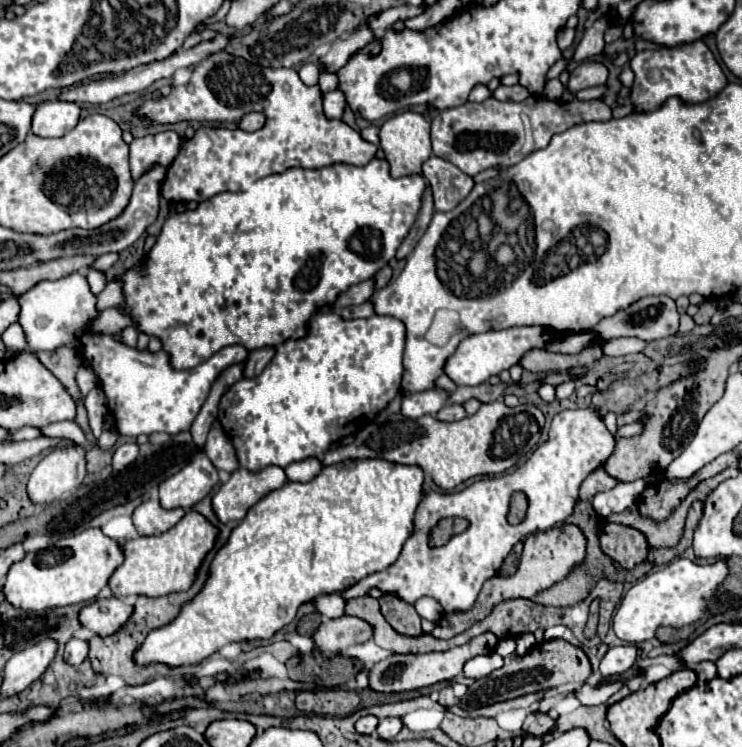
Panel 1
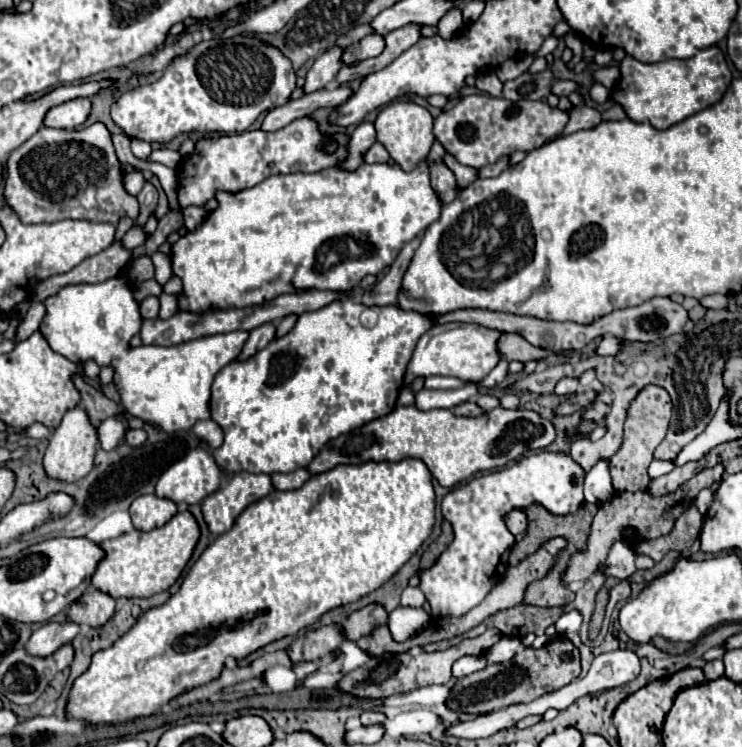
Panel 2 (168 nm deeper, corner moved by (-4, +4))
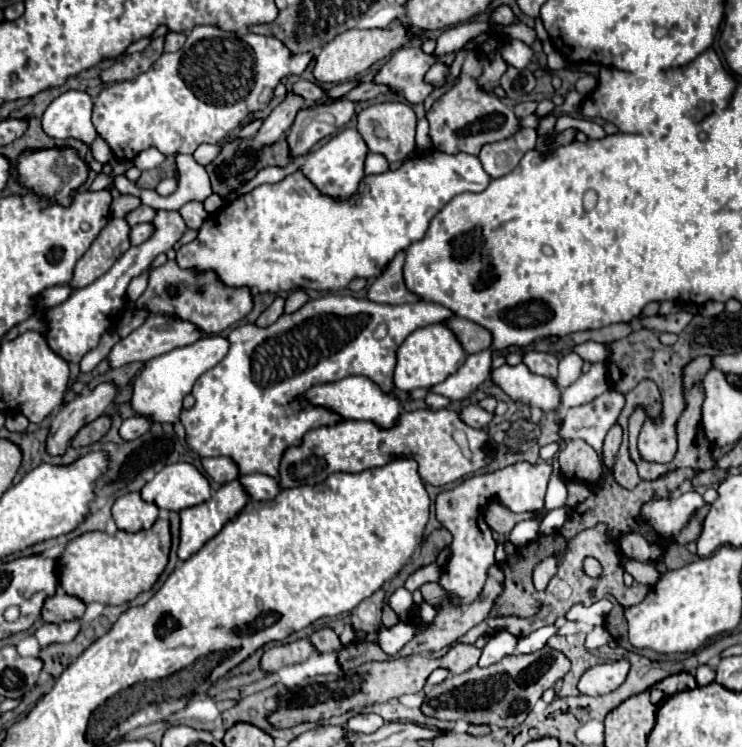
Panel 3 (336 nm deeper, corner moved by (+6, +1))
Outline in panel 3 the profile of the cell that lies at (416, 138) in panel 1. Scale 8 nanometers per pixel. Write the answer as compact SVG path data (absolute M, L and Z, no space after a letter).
M382 102L364 108L358 114L358 132L370 152L382 154L388 162L404 162L416 150L416 114L404 102Z

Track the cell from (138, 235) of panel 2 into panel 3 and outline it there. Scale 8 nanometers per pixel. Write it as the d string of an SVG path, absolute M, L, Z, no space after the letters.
M136 224L130 228L130 244L138 246L144 240L148 240L152 234L152 224Z

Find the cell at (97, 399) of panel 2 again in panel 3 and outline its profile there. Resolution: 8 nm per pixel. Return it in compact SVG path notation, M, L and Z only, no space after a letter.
M102 414L100 418L96 418L94 422L86 424L72 440L72 446L74 448L84 448L84 446L90 446L94 442L98 442L112 426L112 416L110 414Z

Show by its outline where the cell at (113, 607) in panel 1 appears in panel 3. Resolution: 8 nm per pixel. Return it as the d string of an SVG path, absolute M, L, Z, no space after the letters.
M58 590L52 598L48 598L44 602L44 608L42 608L42 618L46 622L68 622L68 620L80 620L86 612L86 604L76 598L76 596L70 596L66 594L64 590Z

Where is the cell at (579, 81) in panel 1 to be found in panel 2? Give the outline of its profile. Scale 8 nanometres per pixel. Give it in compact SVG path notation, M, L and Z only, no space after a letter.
M556 81L556 83L552 85L550 93L562 97L562 95L570 95L574 89L576 89L576 83L574 83L574 81Z

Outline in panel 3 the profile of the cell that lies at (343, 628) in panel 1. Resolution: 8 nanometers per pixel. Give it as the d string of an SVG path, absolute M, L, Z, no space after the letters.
M300 638L290 644L280 644L280 646L266 650L260 664L266 672L276 672L282 666L304 662L312 652L314 652L314 646L312 646L310 638Z

